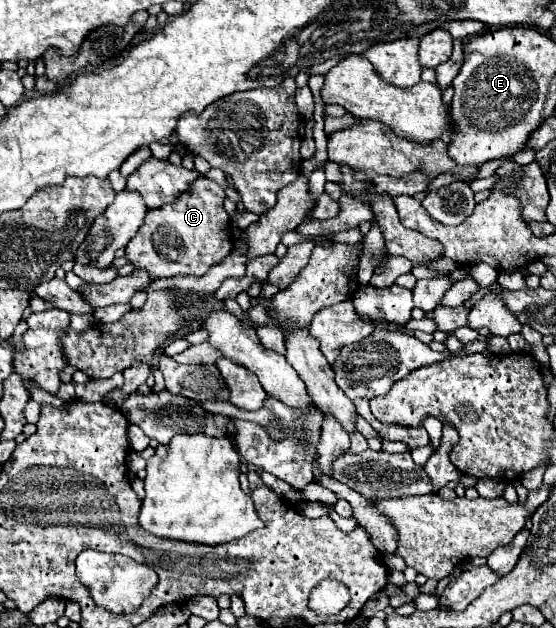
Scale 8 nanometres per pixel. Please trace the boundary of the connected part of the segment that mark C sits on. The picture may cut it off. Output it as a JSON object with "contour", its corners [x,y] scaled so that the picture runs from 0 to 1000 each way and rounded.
{"contour":[[[360,283],[345,293],[342,306],[331,306],[324,315],[270,334],[245,379],[237,379],[227,392],[230,417],[241,420],[245,430],[259,427],[273,446],[331,436],[356,443],[367,439],[378,424],[406,411],[417,398],[414,344],[399,328],[403,315],[406,309],[388,290]]]}

